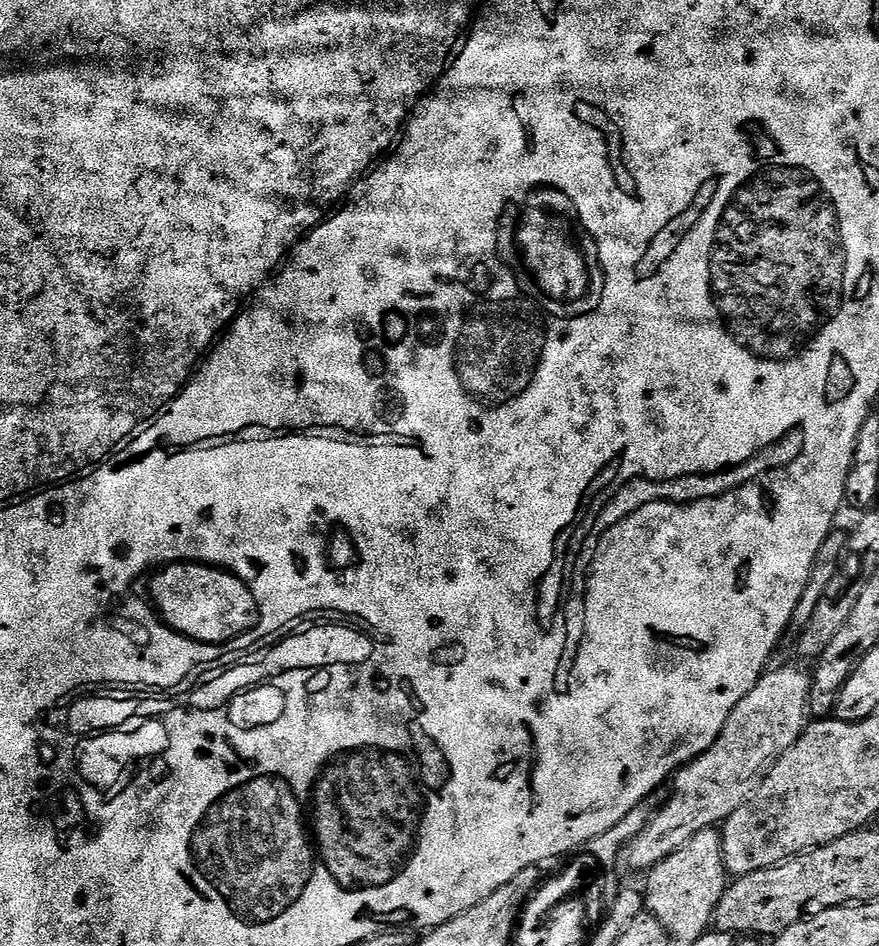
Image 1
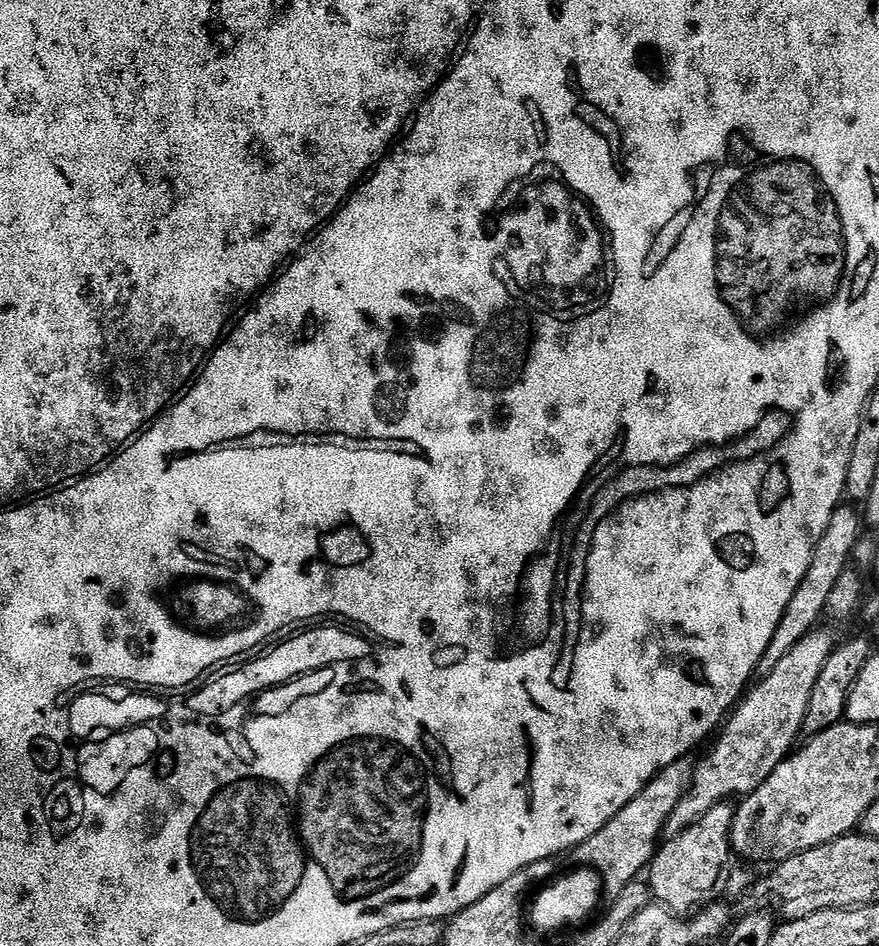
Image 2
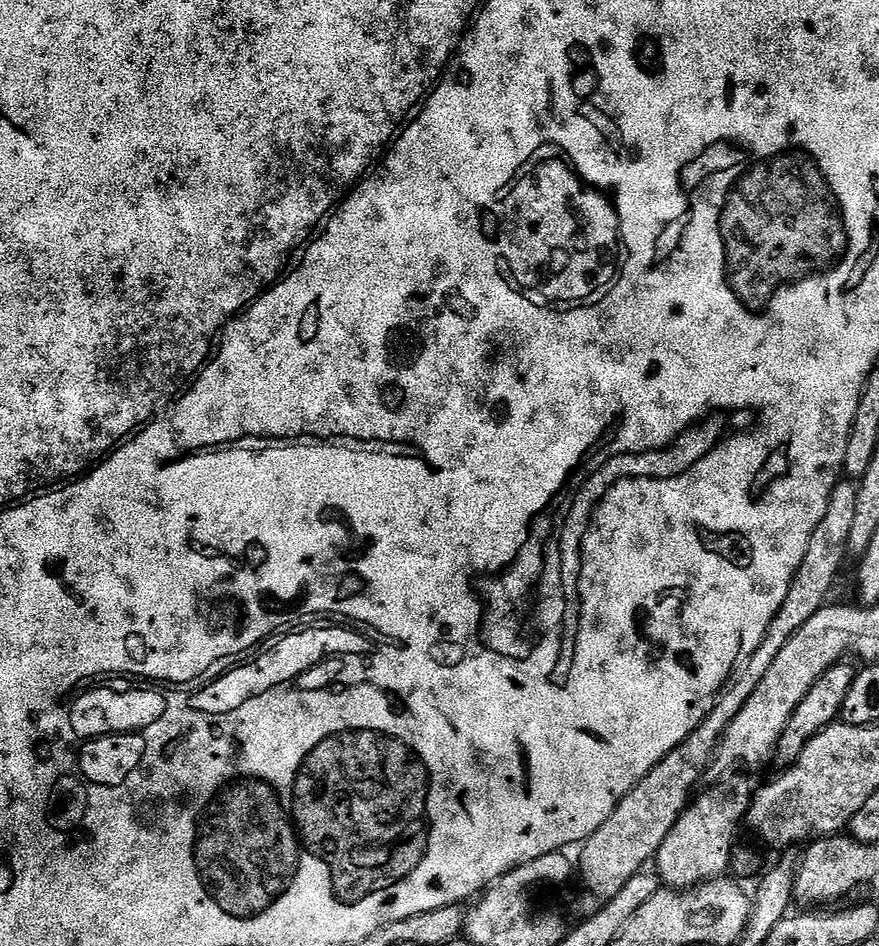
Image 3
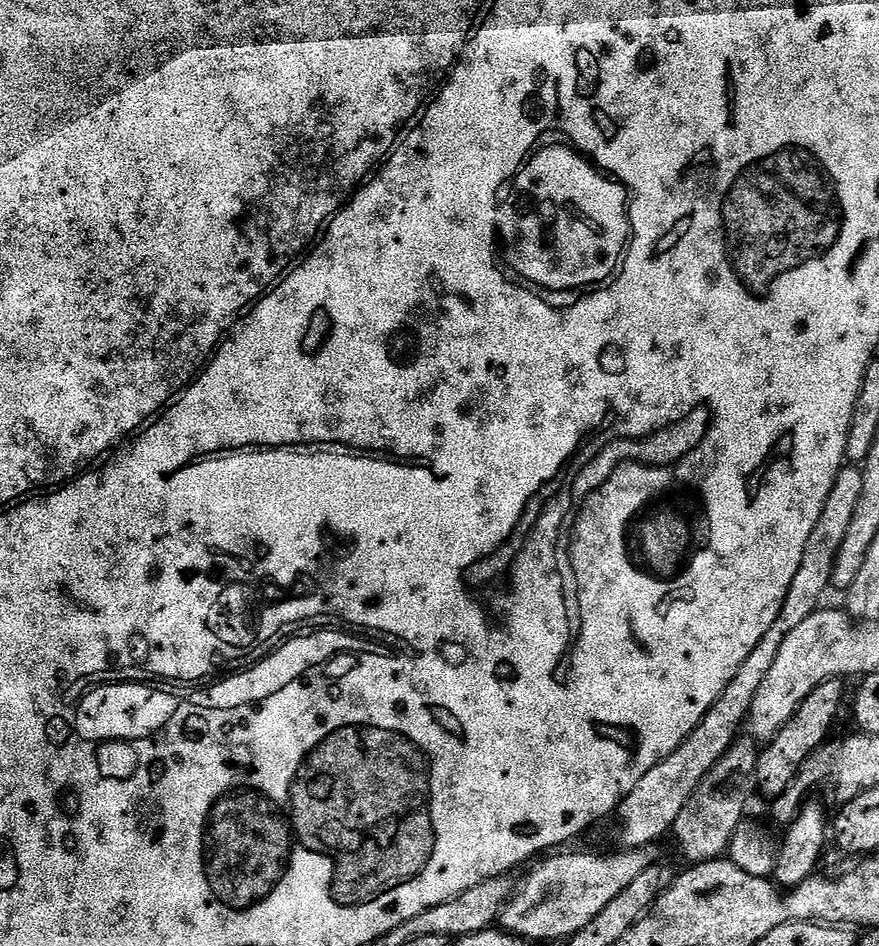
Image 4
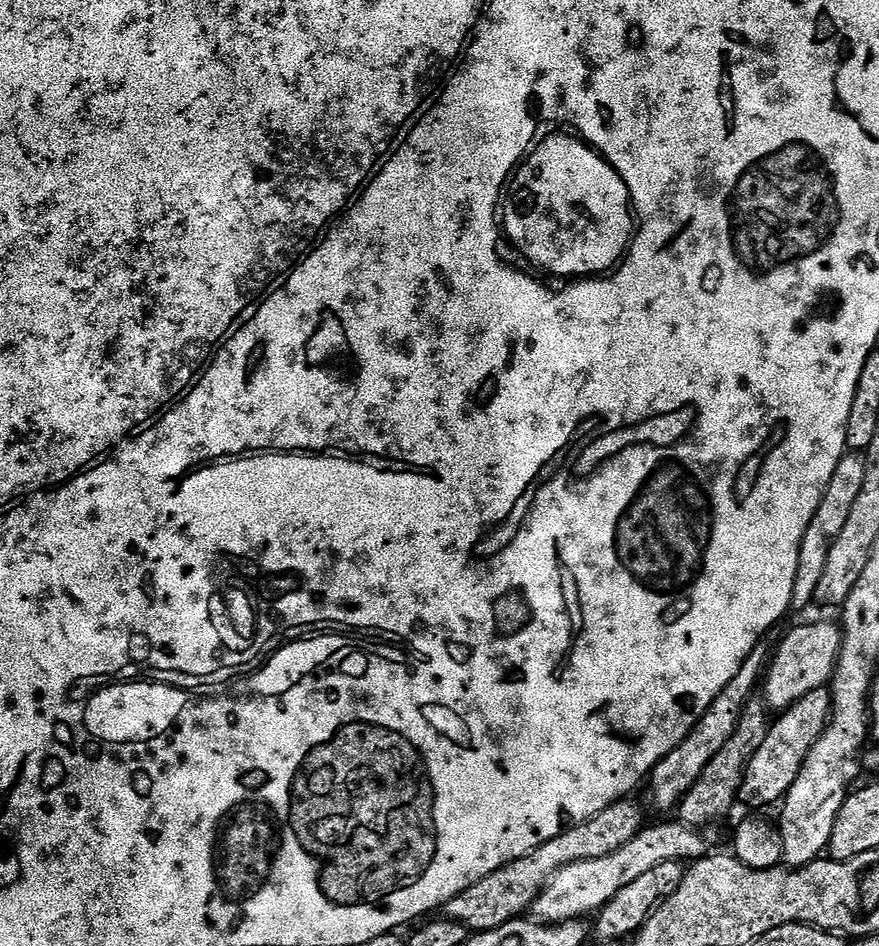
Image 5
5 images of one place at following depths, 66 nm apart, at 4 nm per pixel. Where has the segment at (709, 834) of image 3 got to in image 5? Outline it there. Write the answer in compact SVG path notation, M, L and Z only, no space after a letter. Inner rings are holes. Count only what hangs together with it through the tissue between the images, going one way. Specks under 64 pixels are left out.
M753 698L742 710L738 718L738 726L734 726L734 732L726 741L726 746L710 759L709 765L702 771L701 776L678 805L679 819L683 823L697 829L703 829L703 824L712 824L720 820L735 804L738 804L740 787L746 766L750 758L758 751L758 746L766 742L766 734L770 727L770 712L763 699Z

